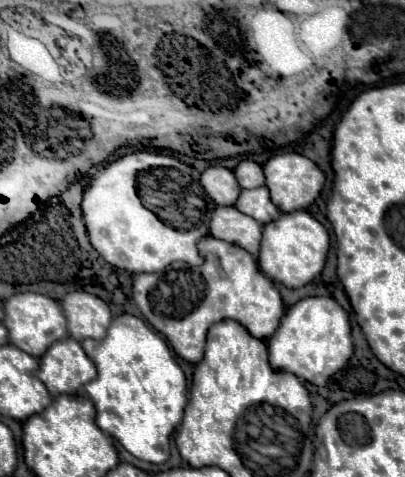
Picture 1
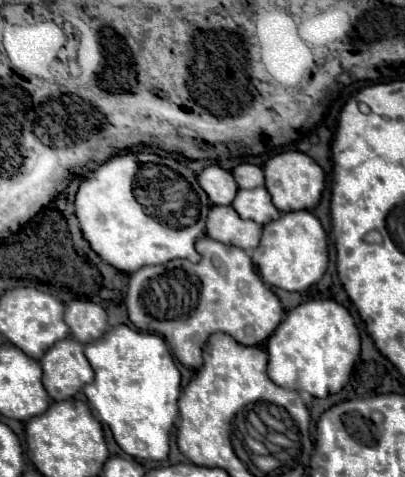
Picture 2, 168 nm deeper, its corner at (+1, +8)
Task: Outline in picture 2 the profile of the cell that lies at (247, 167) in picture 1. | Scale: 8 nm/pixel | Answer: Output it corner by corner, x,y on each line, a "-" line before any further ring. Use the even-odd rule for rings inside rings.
239,164
233,168
233,176
239,184
239,188
257,188
263,186
263,170
255,164

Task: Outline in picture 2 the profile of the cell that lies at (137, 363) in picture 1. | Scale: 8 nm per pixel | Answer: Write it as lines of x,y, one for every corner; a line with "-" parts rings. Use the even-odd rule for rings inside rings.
119,324
105,332
105,336
101,336
99,340
85,344
85,356
95,370
95,380
83,386
83,392
97,420
111,428
113,438
129,456
145,460
165,460
169,454
169,432
179,414
177,398
181,394
181,374
171,358
167,342
153,332
141,332
129,328
127,324

